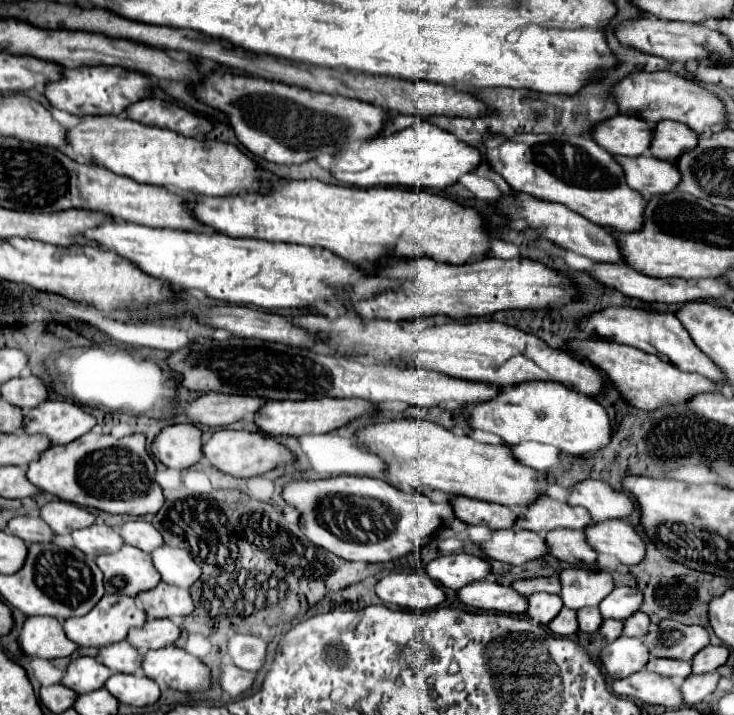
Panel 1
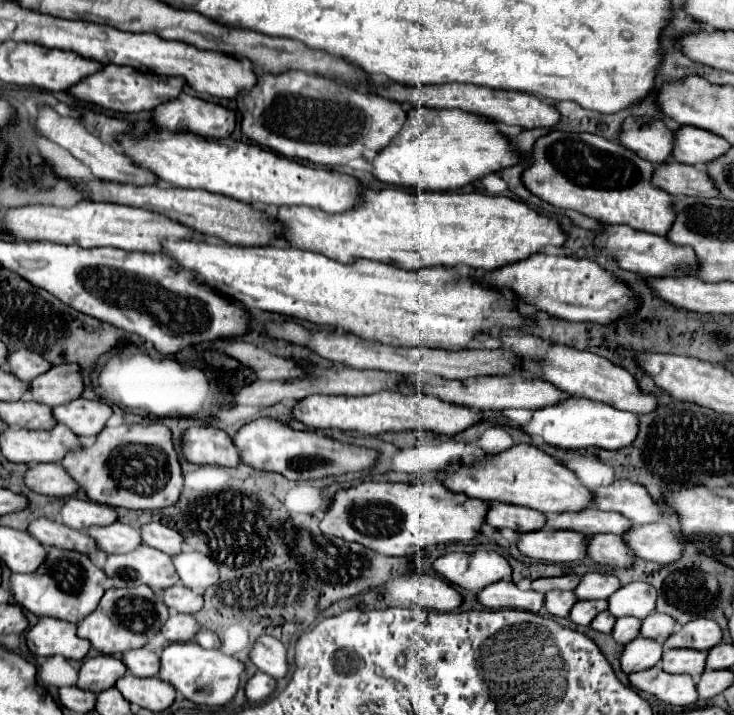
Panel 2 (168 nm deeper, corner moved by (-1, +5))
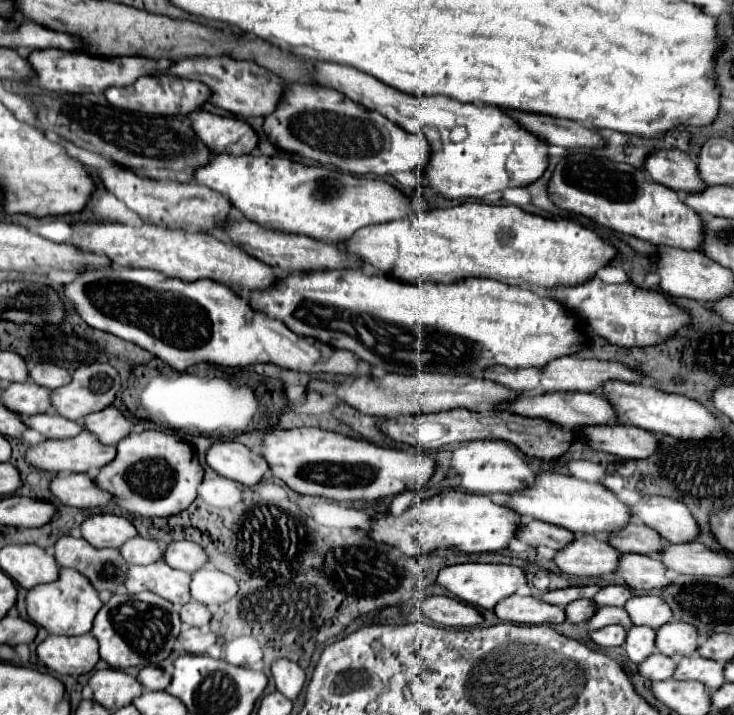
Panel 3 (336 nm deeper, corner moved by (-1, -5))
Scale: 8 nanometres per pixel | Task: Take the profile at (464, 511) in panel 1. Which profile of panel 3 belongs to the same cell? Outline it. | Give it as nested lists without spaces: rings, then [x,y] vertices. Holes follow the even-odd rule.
[[[531,520],[525,526],[521,526],[521,530],[517,532],[517,538],[529,546],[547,546],[557,552],[561,550],[561,546],[567,546],[569,542],[573,542],[575,534],[561,526]]]

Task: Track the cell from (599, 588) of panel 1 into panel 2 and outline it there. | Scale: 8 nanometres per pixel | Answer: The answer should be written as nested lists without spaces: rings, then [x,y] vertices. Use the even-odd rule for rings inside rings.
[[[587,572],[581,576],[581,584],[573,590],[577,600],[607,600],[621,582],[611,576],[611,574],[601,574],[601,572]]]

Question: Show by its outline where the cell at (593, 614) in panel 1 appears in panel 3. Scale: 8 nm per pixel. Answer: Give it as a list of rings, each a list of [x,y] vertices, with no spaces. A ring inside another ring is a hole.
[[[605,626],[601,630],[591,632],[591,640],[601,648],[623,646],[625,638],[627,638],[627,630],[623,626]]]

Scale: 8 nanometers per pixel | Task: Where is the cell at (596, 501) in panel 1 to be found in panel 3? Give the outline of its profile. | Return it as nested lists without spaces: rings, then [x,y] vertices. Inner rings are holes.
[[[653,496],[649,500],[641,500],[631,506],[631,514],[635,522],[651,526],[671,544],[695,542],[701,534],[701,528],[689,508],[673,498]]]

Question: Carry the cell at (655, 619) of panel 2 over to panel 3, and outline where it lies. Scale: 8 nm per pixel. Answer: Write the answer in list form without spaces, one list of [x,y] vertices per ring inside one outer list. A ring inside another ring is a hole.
[[[667,622],[657,630],[657,650],[669,658],[691,656],[699,646],[695,626],[687,622]]]

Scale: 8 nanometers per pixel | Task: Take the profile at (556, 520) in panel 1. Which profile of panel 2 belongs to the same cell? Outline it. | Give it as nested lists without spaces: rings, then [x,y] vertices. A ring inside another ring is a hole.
[[[583,508],[581,512],[563,512],[561,516],[547,516],[549,528],[577,530],[581,534],[625,534],[633,524],[617,512],[601,512],[597,508]]]

